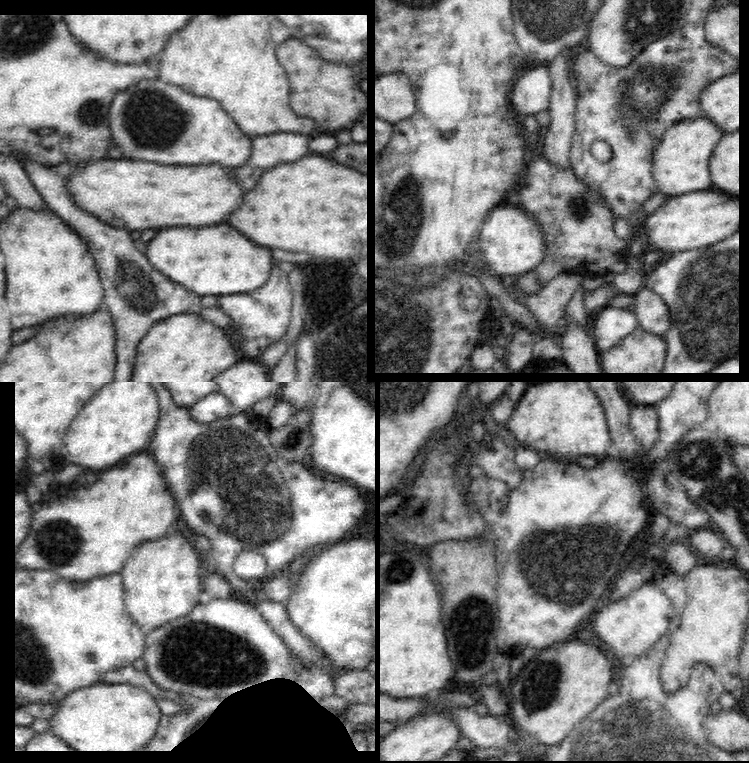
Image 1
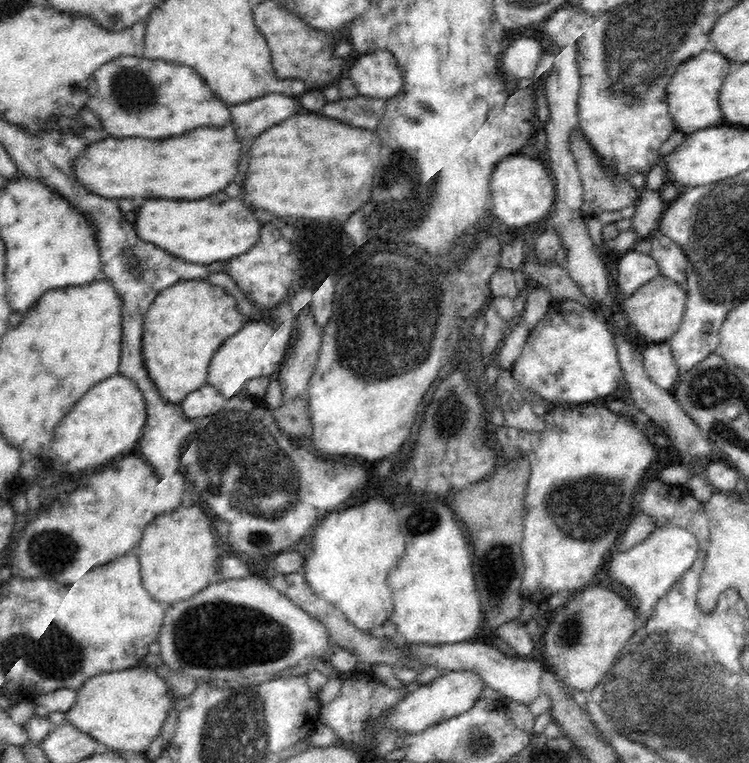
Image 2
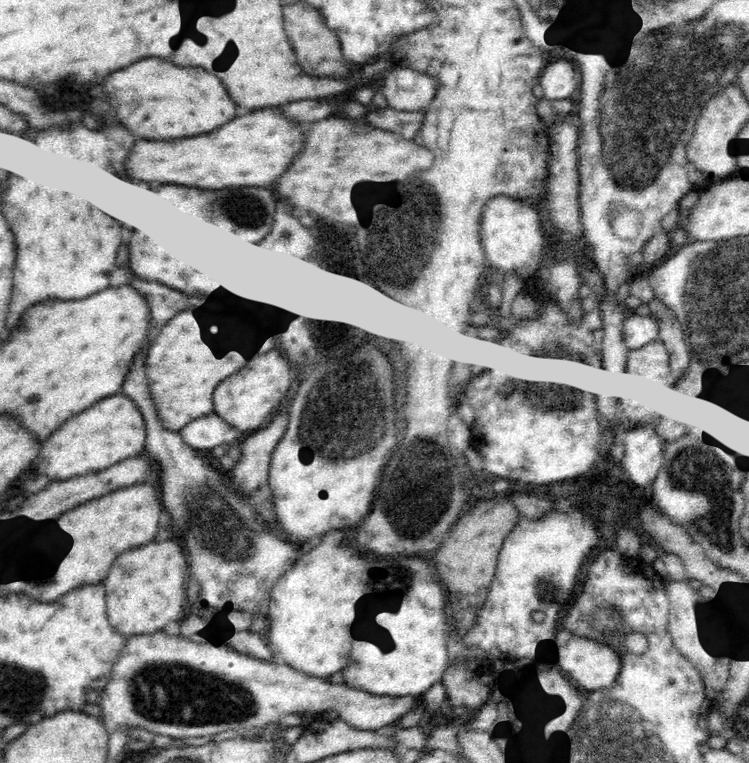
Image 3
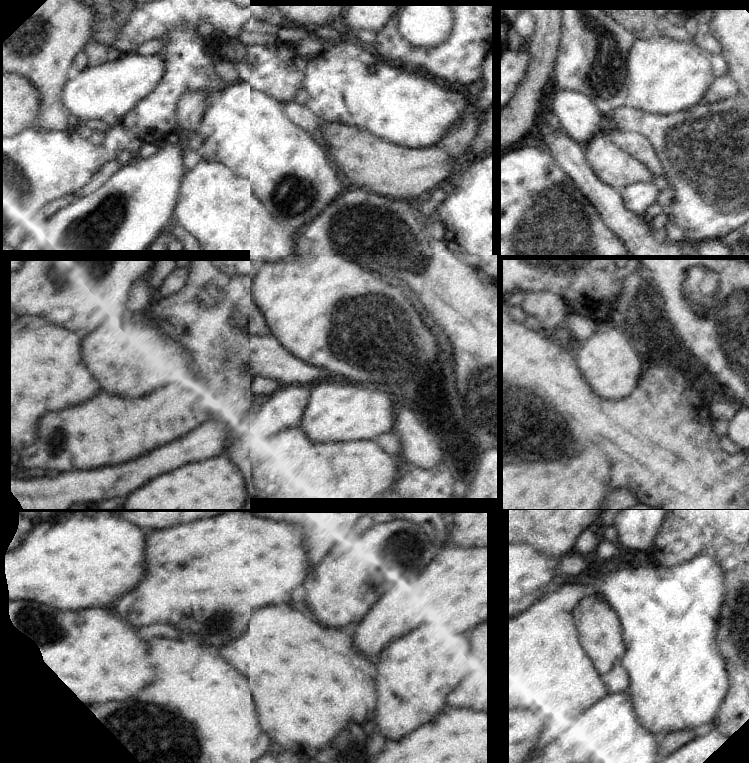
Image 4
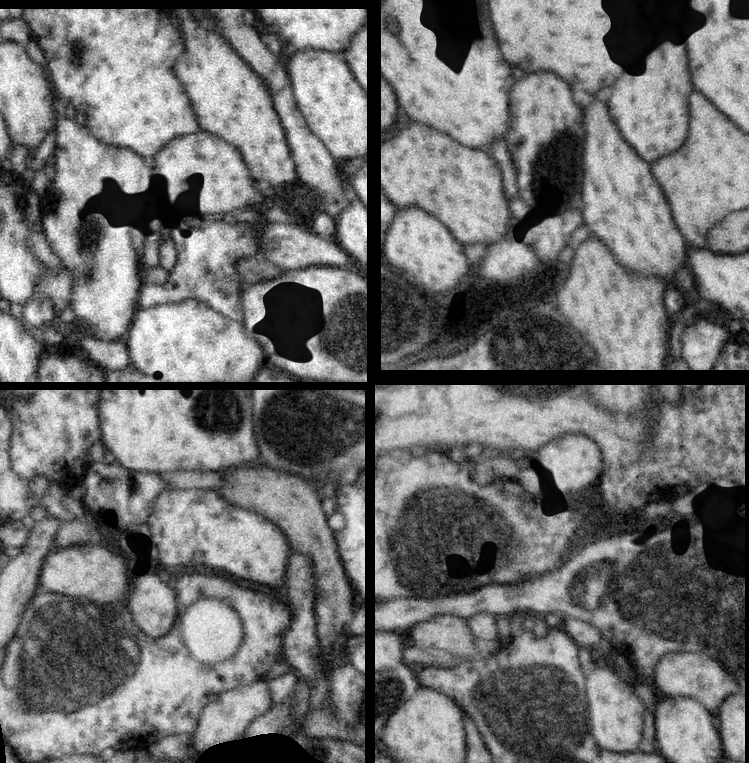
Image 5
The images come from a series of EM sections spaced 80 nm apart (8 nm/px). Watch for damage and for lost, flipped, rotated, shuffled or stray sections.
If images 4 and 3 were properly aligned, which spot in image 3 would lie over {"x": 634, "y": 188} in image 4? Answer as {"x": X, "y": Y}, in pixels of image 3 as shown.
{"x": 647, "y": 341}

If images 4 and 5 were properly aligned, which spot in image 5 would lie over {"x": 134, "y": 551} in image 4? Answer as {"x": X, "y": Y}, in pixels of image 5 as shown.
{"x": 332, "y": 28}

